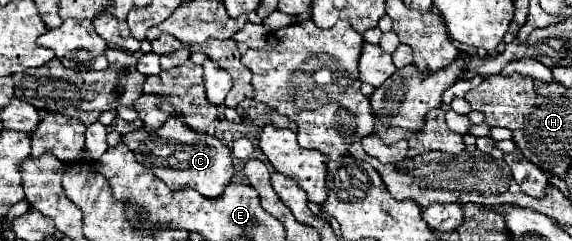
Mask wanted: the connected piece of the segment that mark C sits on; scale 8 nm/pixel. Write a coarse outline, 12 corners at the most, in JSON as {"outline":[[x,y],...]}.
{"outline":[[171,118],[123,144],[171,190],[219,198],[231,148]]}

